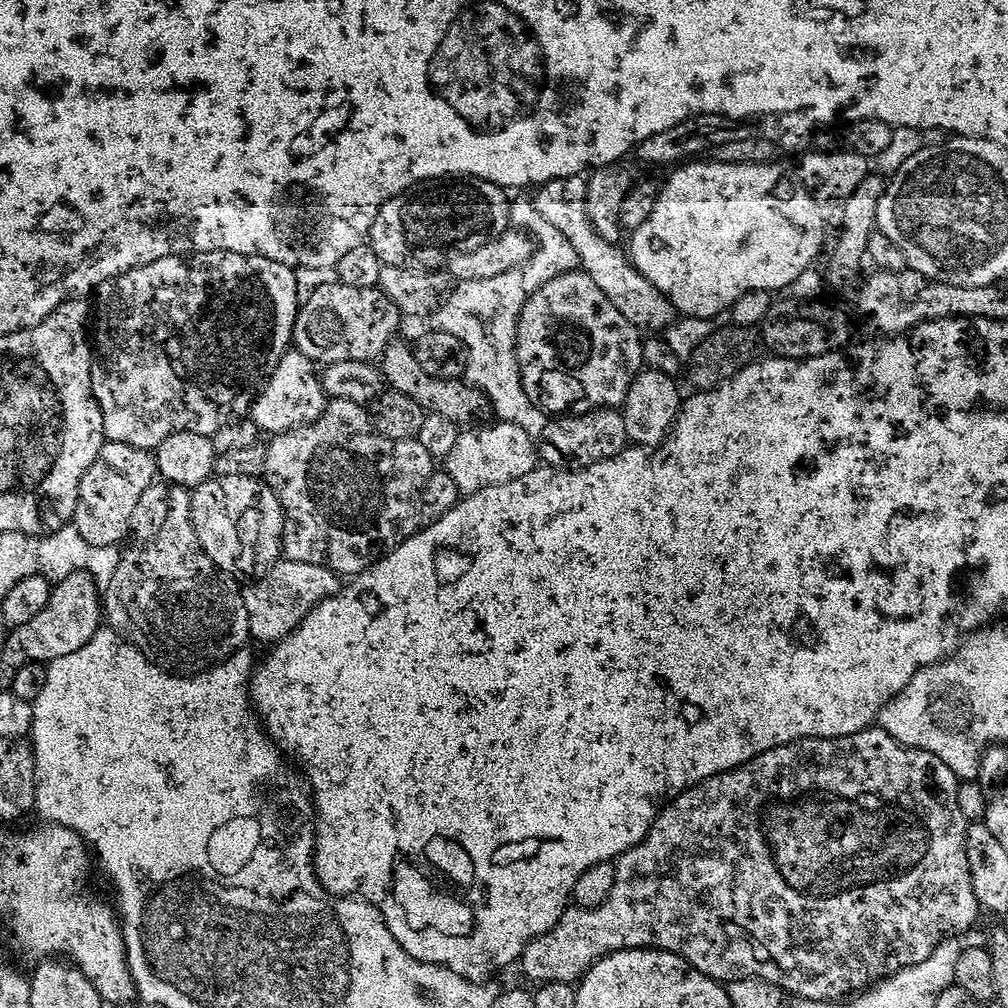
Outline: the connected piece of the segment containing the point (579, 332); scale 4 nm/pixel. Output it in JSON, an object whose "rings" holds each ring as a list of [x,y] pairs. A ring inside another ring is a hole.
{"rings":[[[582,270],[558,274],[554,278],[550,278],[550,282],[538,286],[538,290],[529,294],[528,300],[520,311],[518,326],[516,327],[516,361],[520,367],[520,381],[524,387],[524,393],[530,398],[530,402],[534,402],[548,414],[567,413],[573,406],[583,405],[580,404],[583,400],[586,402],[585,405],[588,406],[619,409],[626,398],[626,390],[630,390],[630,382],[642,371],[642,365],[644,364],[642,358],[643,345],[641,329],[634,327],[626,318],[626,314],[622,314],[618,310],[618,306],[614,306],[614,302],[610,302],[610,298],[606,298],[606,294],[602,294],[602,290],[594,282],[594,278],[590,278],[590,274],[586,274]]]}

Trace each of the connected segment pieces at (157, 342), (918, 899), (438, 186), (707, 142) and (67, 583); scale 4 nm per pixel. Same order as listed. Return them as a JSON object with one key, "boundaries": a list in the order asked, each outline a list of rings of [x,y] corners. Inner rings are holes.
{"boundaries":[[[[226,250],[213,252],[193,252],[183,256],[158,258],[146,266],[126,270],[126,274],[108,280],[94,293],[94,359],[92,362],[92,393],[102,410],[105,437],[114,442],[126,442],[130,446],[155,450],[162,441],[175,432],[193,432],[211,436],[218,426],[249,415],[254,399],[253,393],[244,392],[263,385],[268,375],[278,366],[285,352],[292,344],[292,327],[296,321],[298,301],[296,299],[296,273],[293,265],[274,262],[274,258],[238,254]]],[[[869,726],[860,732],[846,734],[845,736],[807,736],[804,740],[795,740],[789,744],[774,746],[770,750],[750,758],[745,764],[732,768],[729,772],[720,772],[717,776],[706,778],[702,782],[690,786],[684,792],[671,797],[664,807],[661,808],[660,813],[654,818],[646,838],[642,838],[642,842],[638,842],[633,848],[623,852],[615,861],[616,873],[614,874],[614,887],[610,889],[610,898],[606,898],[606,902],[602,902],[593,908],[581,908],[579,906],[565,908],[562,918],[558,918],[558,922],[550,930],[546,930],[546,934],[534,938],[524,947],[524,952],[520,955],[518,961],[518,968],[521,968],[530,979],[536,980],[535,982],[540,984],[549,984],[550,982],[572,984],[579,981],[590,965],[596,964],[603,956],[608,955],[609,952],[620,952],[624,948],[660,948],[663,952],[678,954],[691,968],[697,968],[699,972],[706,974],[712,980],[729,982],[738,980],[741,977],[756,977],[760,980],[768,980],[770,983],[776,984],[785,993],[790,994],[790,992],[793,992],[793,997],[803,1000],[829,999],[828,984],[845,984],[848,988],[856,988],[852,990],[860,990],[865,986],[871,986],[883,980],[885,976],[891,976],[899,968],[909,968],[918,962],[922,962],[946,938],[960,936],[962,933],[969,931],[975,925],[972,923],[975,922],[976,915],[981,915],[982,909],[974,894],[974,886],[970,878],[970,866],[966,858],[966,834],[968,833],[970,822],[962,814],[962,810],[958,810],[957,783],[957,776],[950,770],[950,766],[946,766],[946,762],[942,762],[942,758],[938,758],[921,748],[908,748],[904,744],[896,743],[896,739],[887,730],[879,726]]],[[[461,174],[418,180],[404,192],[387,200],[382,210],[378,210],[378,218],[374,218],[374,226],[368,232],[367,243],[371,244],[374,254],[378,254],[381,264],[436,270],[447,265],[448,257],[453,256],[454,253],[474,250],[495,236],[508,231],[509,207],[510,196],[505,189],[477,176]]],[[[771,112],[761,116],[743,116],[737,120],[732,116],[691,116],[678,122],[678,126],[670,126],[670,130],[662,130],[662,134],[650,134],[646,142],[636,145],[634,156],[644,164],[670,166],[683,158],[692,158],[703,153],[700,152],[703,148],[705,151],[714,144],[734,138],[764,138],[767,142],[772,142],[781,153],[800,154],[813,143],[813,135],[814,121],[801,112]]],[[[88,571],[71,572],[59,577],[53,583],[50,602],[42,606],[39,614],[34,614],[30,622],[22,622],[22,626],[11,629],[4,640],[5,669],[11,670],[18,666],[26,666],[26,662],[47,662],[54,658],[62,658],[62,654],[71,654],[74,650],[86,646],[90,638],[102,627],[102,592],[96,580]]]]}

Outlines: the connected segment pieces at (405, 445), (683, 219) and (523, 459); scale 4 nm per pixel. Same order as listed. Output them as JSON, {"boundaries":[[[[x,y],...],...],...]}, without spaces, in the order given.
{"boundaries":[[[[346,398],[329,399],[314,422],[277,432],[269,440],[262,479],[272,487],[284,511],[283,559],[314,562],[351,578],[418,531],[416,515],[421,515],[420,495],[434,471],[432,456],[416,439],[387,440],[372,425],[365,405]]],[[[696,158],[671,169],[673,172],[669,174],[668,181],[660,184],[658,202],[654,202],[654,210],[650,210],[650,218],[646,218],[646,222],[642,222],[642,226],[638,226],[630,233],[627,237],[628,244],[626,243],[626,251],[632,265],[672,303],[673,308],[681,317],[719,317],[720,312],[727,313],[733,302],[742,298],[742,294],[746,294],[750,290],[766,290],[771,293],[775,293],[776,288],[784,290],[787,284],[794,282],[803,271],[813,267],[812,259],[819,254],[820,247],[824,244],[824,216],[820,213],[821,205],[816,197],[810,195],[800,185],[799,180],[793,178],[789,173],[788,177],[779,168],[778,163],[723,164],[711,158],[700,159],[704,158]]],[[[505,420],[495,423],[488,424],[485,428],[469,427],[461,431],[458,442],[454,442],[450,454],[443,461],[443,471],[448,472],[450,478],[454,478],[462,494],[522,478],[522,474],[530,474],[530,470],[537,467],[538,448],[533,436],[526,434],[522,426],[514,426]]]]}

